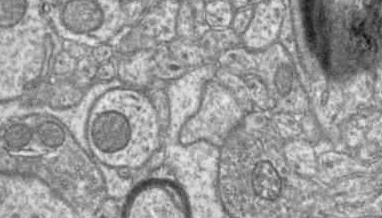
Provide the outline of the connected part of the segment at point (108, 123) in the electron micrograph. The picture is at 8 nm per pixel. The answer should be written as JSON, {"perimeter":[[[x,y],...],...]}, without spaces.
{"perimeter":[[[110,89],[91,108],[87,123],[88,143],[94,155],[108,166],[142,167],[159,148],[162,135],[157,112],[144,90]]]}

